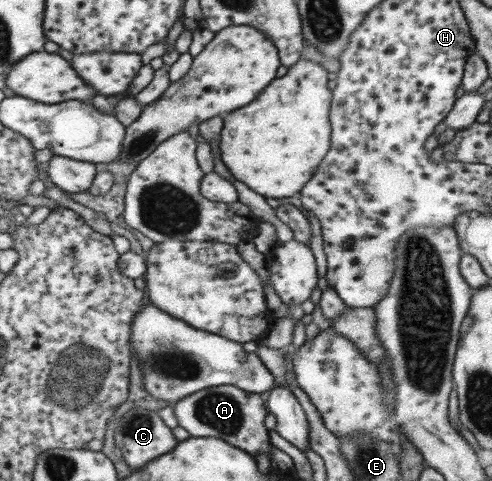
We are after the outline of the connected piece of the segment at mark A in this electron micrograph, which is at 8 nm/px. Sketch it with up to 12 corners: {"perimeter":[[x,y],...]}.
{"perimeter":[[204,388],[173,403],[177,426],[271,458],[261,396]]}

